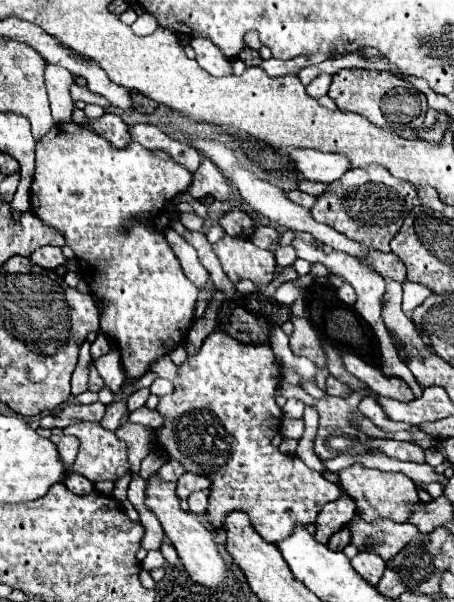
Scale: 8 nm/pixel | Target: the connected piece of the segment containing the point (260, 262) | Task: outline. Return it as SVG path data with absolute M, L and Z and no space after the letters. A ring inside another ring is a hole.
M225 236L213 244L217 258L231 282L249 278L257 285L267 285L277 270L275 256L269 250L257 248L249 240Z

